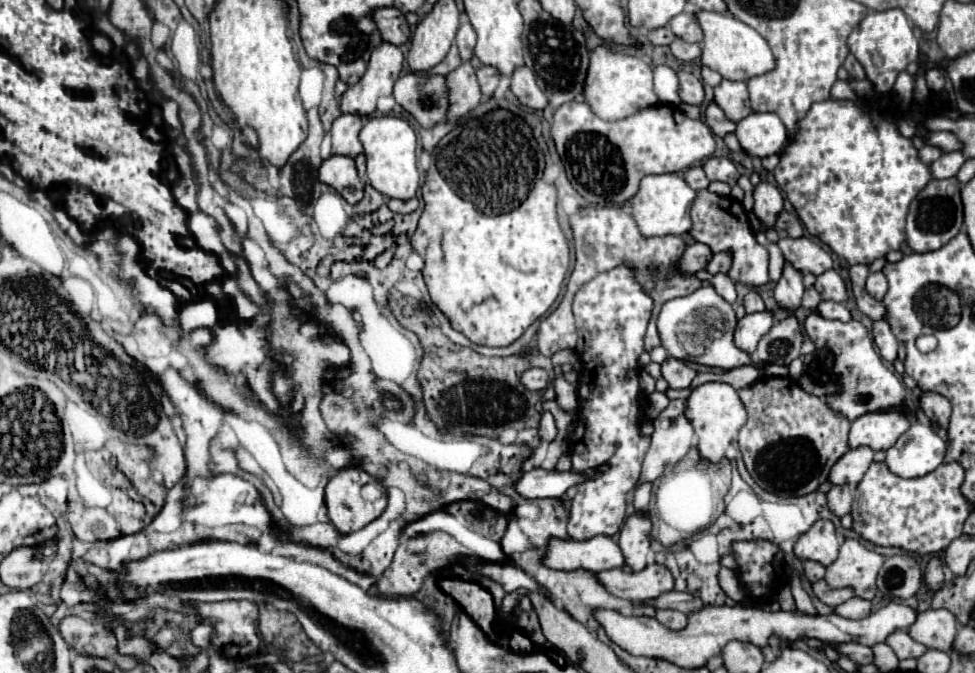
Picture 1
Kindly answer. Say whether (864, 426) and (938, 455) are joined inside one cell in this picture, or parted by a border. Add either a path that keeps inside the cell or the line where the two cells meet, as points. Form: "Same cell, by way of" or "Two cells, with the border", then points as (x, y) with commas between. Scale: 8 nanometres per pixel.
Two cells, with the border (886, 452), (887, 449), (893, 447), (893, 445), (897, 442), (897, 439), (901, 438), (901, 435), (905, 434), (905, 431), (909, 430), (911, 422)

